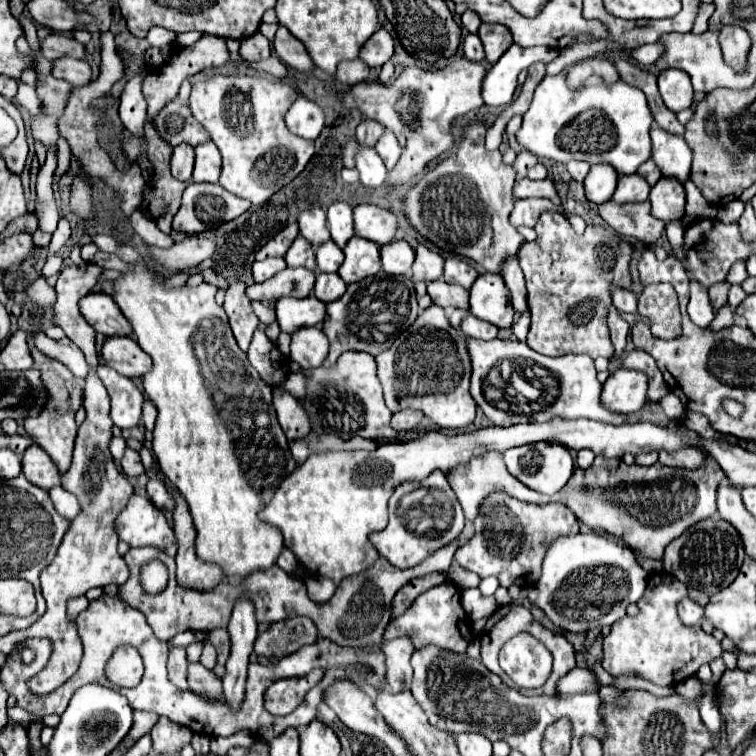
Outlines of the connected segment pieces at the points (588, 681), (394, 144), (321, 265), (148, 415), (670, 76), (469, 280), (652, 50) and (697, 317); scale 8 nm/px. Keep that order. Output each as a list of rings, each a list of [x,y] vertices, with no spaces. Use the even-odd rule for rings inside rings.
[[[572,669],[566,677],[562,677],[558,681],[558,689],[560,693],[588,693],[588,689],[600,689],[602,683],[598,681],[598,677],[592,675],[590,669]]]
[[[386,131],[386,133],[378,139],[378,143],[376,143],[376,151],[378,151],[378,155],[382,157],[386,169],[392,171],[394,165],[398,163],[398,159],[400,159],[400,145],[398,145],[398,139],[396,139],[390,131]]]
[[[326,241],[324,245],[320,245],[316,249],[316,263],[318,263],[318,271],[324,271],[324,273],[334,273],[340,269],[344,261],[344,253],[342,249],[338,249],[334,245],[334,241]]]
[[[146,401],[146,403],[144,403],[144,411],[142,411],[142,421],[144,421],[146,431],[152,431],[154,419],[156,419],[156,407],[154,407],[150,401]]]
[[[682,69],[662,71],[658,75],[658,87],[660,87],[660,95],[670,111],[678,113],[692,105],[694,89],[692,89],[690,77]]]
[[[446,259],[446,265],[444,265],[444,281],[446,283],[456,283],[456,285],[462,285],[464,289],[470,289],[472,283],[476,281],[478,273],[476,269],[462,261],[462,259]]]
[[[652,43],[652,45],[644,45],[644,47],[638,47],[636,51],[632,51],[632,59],[642,63],[642,65],[650,65],[652,61],[656,61],[656,57],[660,57],[662,53],[662,47],[658,43]]]
[[[680,259],[680,263],[684,265],[688,277],[690,277],[690,303],[688,303],[688,315],[692,321],[696,321],[696,325],[700,327],[708,327],[714,321],[714,309],[712,303],[708,299],[708,289],[694,279],[694,275],[688,271],[686,259]]]

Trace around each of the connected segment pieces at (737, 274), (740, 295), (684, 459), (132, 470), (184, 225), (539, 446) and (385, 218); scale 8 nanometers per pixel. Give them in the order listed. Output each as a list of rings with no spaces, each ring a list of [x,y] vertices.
[[[736,261],[736,265],[728,271],[728,283],[742,283],[748,277],[746,273],[746,261]]]
[[[734,284],[730,287],[730,293],[728,293],[728,303],[736,309],[742,301],[746,299],[746,293],[744,293],[744,289],[739,284]]]
[[[680,447],[678,453],[668,453],[668,451],[660,449],[658,461],[660,461],[662,465],[694,469],[694,467],[700,467],[700,465],[704,463],[704,453],[702,453],[702,451],[696,451],[696,449],[692,449],[692,447]]]
[[[126,449],[120,465],[122,465],[122,471],[124,471],[128,477],[138,477],[138,475],[144,473],[144,465],[142,465],[142,461],[140,461],[140,455],[138,455],[138,451],[134,451],[134,449]]]
[[[192,183],[182,195],[182,205],[174,217],[174,231],[188,235],[216,229],[218,225],[248,211],[250,201],[240,199],[220,185]]]
[[[534,443],[534,445],[522,445],[522,447],[512,447],[504,453],[504,461],[506,461],[506,467],[508,471],[518,479],[522,481],[526,487],[538,491],[538,493],[544,493],[544,495],[554,495],[558,493],[566,481],[570,479],[572,475],[572,469],[574,469],[574,461],[572,461],[572,455],[570,451],[560,445],[560,443]]]
[[[360,203],[354,207],[354,233],[382,247],[394,239],[396,215],[384,207]]]

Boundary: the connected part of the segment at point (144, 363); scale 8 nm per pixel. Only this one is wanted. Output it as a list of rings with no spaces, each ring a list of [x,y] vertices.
[[[108,337],[102,347],[102,357],[108,367],[130,379],[144,377],[144,373],[152,369],[152,359],[132,337]]]

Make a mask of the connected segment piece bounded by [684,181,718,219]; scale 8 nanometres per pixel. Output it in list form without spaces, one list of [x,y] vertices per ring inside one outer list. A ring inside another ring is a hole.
[[[692,181],[684,183],[686,187],[686,213],[694,219],[716,219],[716,205],[708,203],[698,187]]]

